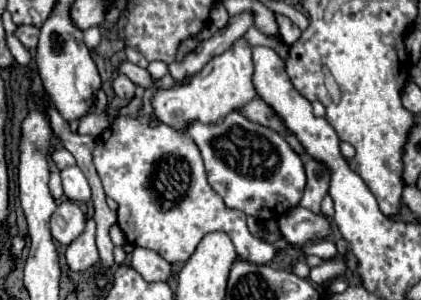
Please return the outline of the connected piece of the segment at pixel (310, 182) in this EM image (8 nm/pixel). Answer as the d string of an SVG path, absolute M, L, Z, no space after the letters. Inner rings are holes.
M303 157L303 161L305 161L305 171L307 171L307 187L305 187L305 193L303 193L303 199L299 201L299 205L319 213L321 199L329 191L329 173L323 163L319 163L311 157Z

